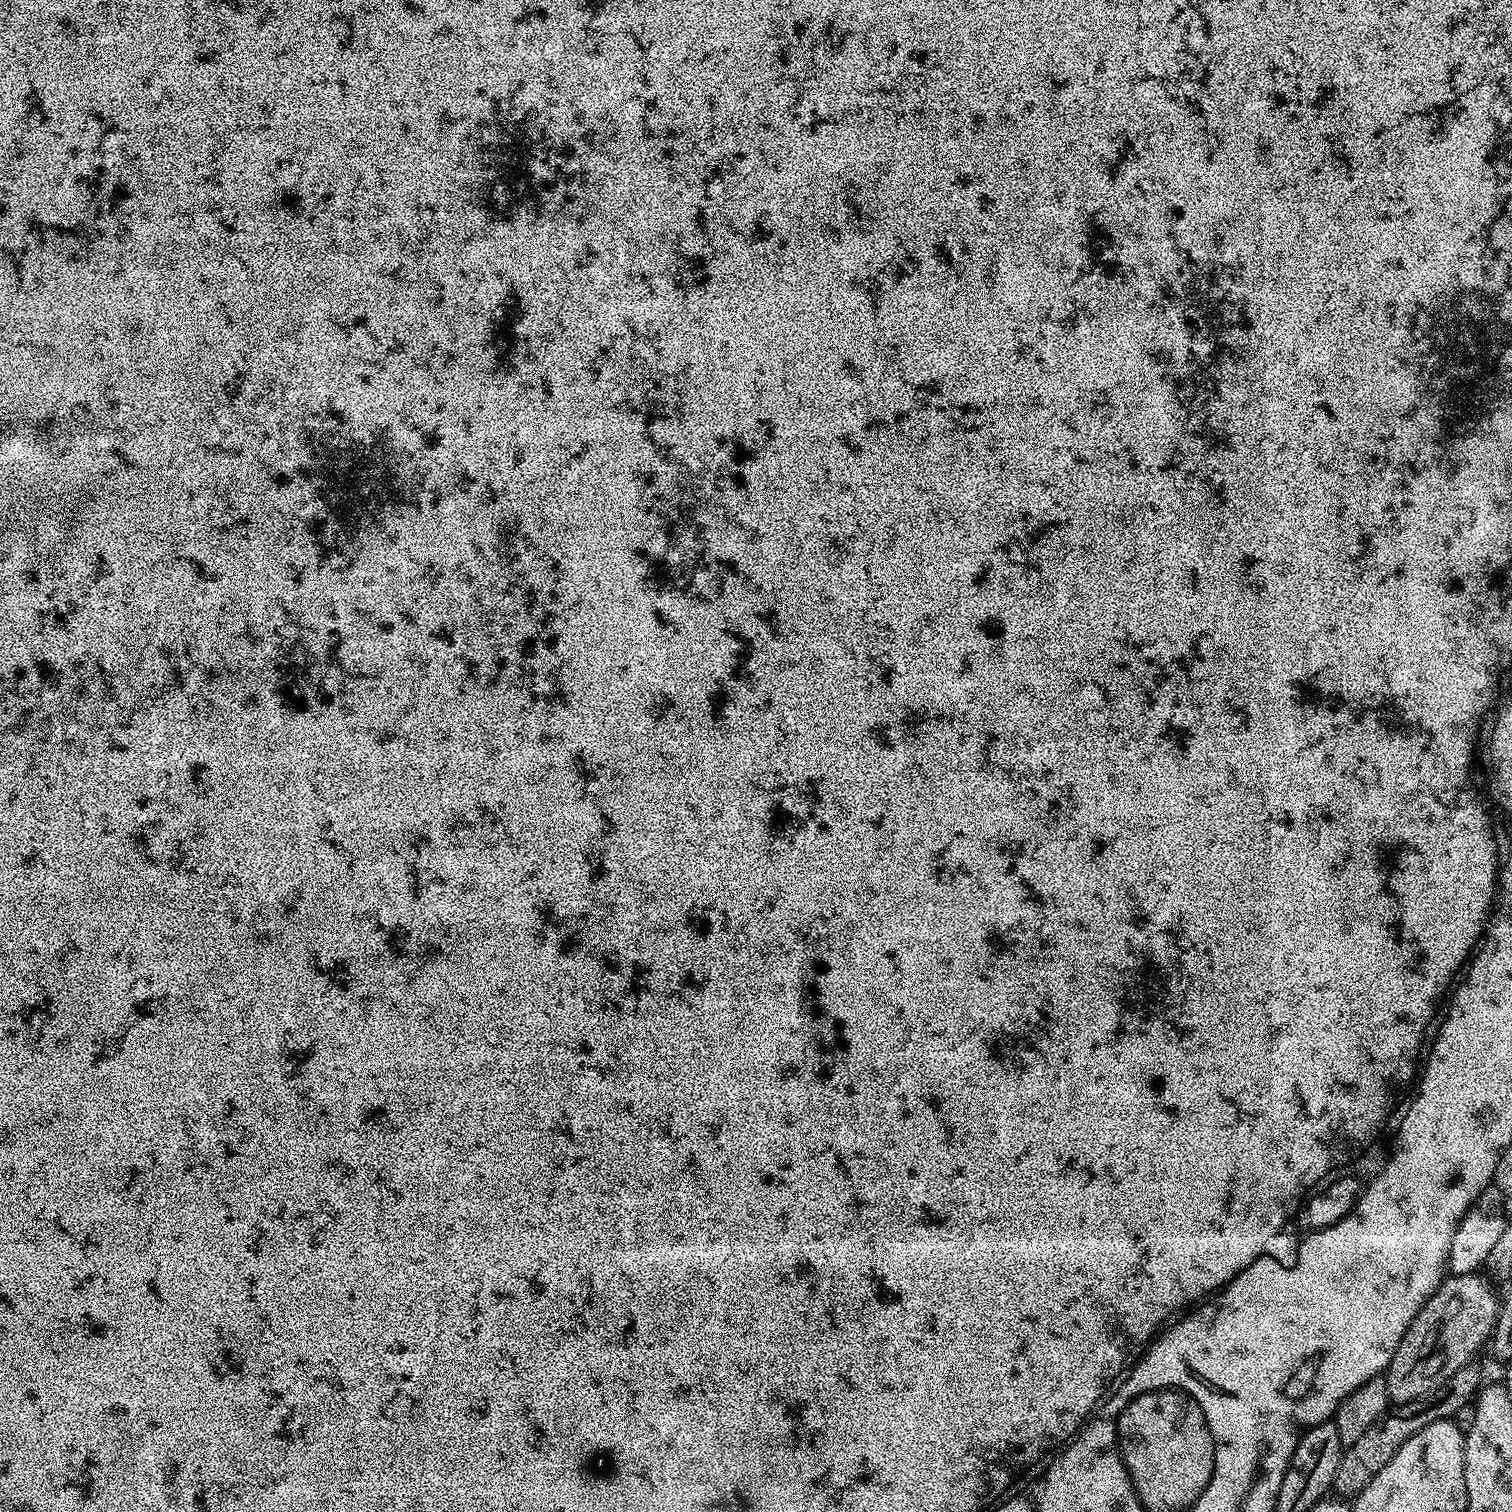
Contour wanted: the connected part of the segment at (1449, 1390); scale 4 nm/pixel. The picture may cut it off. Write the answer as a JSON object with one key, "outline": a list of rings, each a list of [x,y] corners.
{"outline":[[[1469,1366],[1460,1368],[1458,1374],[1451,1376],[1438,1390],[1422,1398],[1414,1398],[1405,1404],[1389,1407],[1384,1416],[1378,1418],[1378,1422],[1374,1422],[1374,1426],[1370,1426],[1370,1430],[1366,1430],[1362,1438],[1358,1438],[1358,1442],[1347,1445],[1341,1451],[1338,1470],[1334,1474],[1332,1483],[1333,1489],[1342,1496],[1347,1496],[1346,1494],[1355,1496],[1361,1492],[1374,1478],[1374,1474],[1378,1474],[1378,1470],[1382,1470],[1382,1466],[1386,1466],[1386,1462],[1390,1462],[1390,1458],[1398,1454],[1401,1446],[1410,1438],[1414,1438],[1414,1434],[1418,1434],[1418,1430],[1426,1430],[1426,1426],[1439,1420],[1455,1418],[1461,1406],[1473,1403],[1481,1387],[1482,1379],[1480,1380],[1479,1370],[1476,1366]]]}

